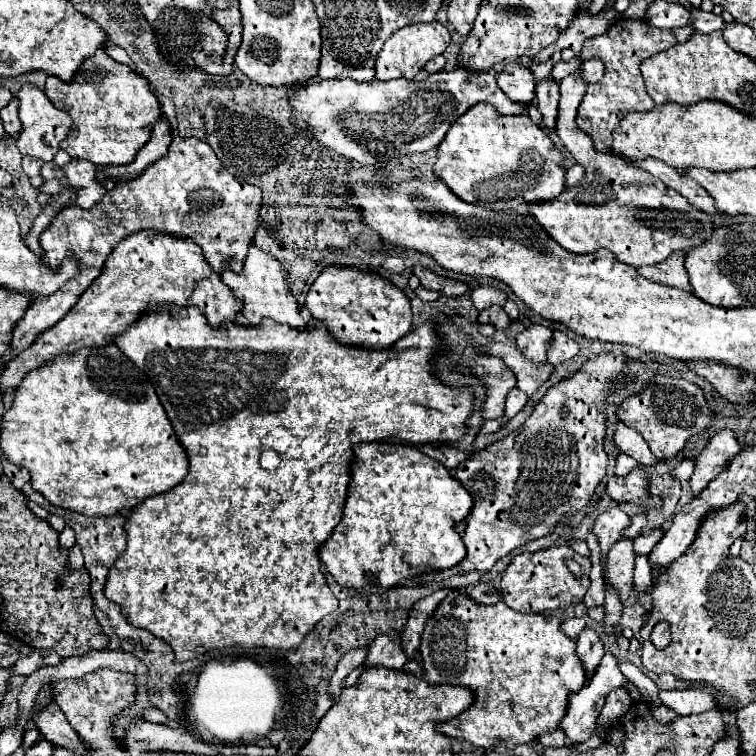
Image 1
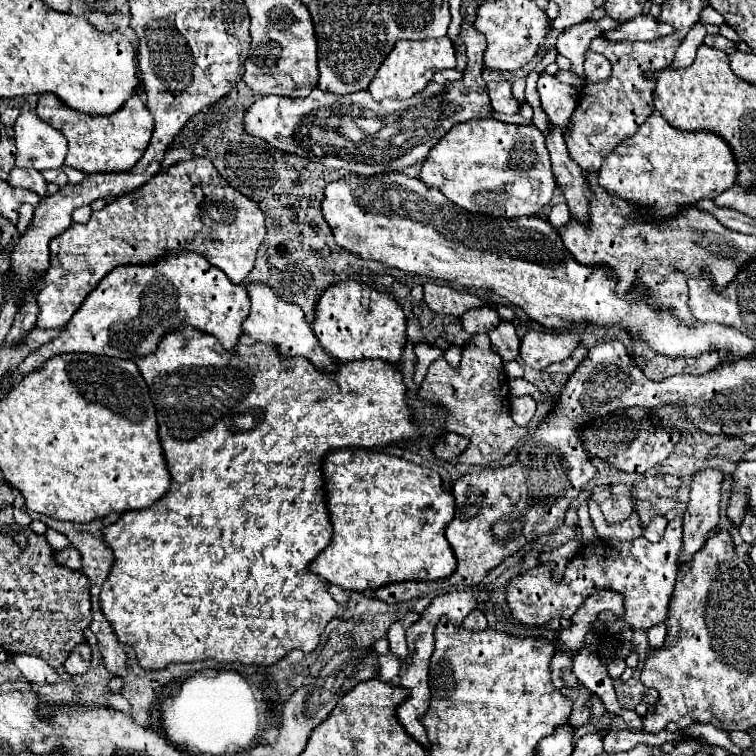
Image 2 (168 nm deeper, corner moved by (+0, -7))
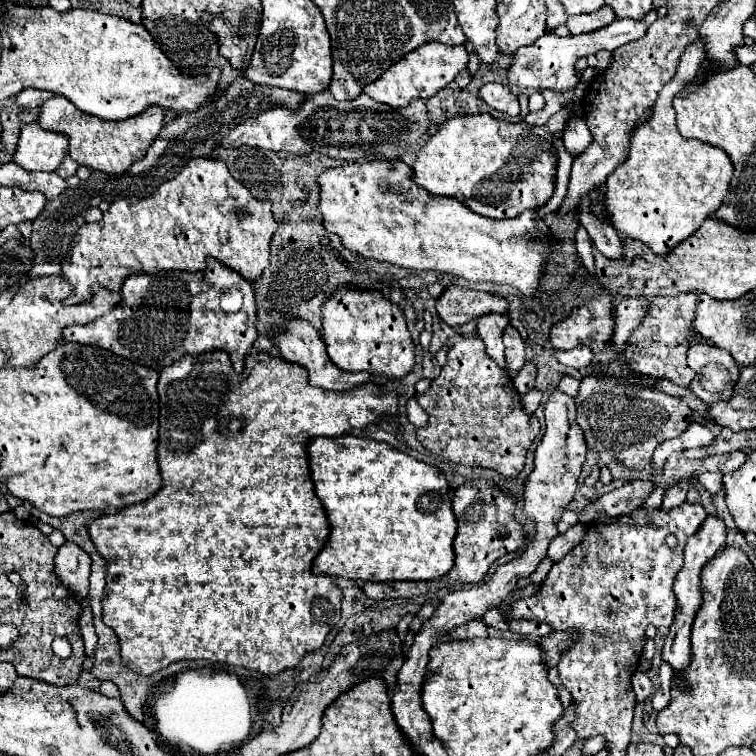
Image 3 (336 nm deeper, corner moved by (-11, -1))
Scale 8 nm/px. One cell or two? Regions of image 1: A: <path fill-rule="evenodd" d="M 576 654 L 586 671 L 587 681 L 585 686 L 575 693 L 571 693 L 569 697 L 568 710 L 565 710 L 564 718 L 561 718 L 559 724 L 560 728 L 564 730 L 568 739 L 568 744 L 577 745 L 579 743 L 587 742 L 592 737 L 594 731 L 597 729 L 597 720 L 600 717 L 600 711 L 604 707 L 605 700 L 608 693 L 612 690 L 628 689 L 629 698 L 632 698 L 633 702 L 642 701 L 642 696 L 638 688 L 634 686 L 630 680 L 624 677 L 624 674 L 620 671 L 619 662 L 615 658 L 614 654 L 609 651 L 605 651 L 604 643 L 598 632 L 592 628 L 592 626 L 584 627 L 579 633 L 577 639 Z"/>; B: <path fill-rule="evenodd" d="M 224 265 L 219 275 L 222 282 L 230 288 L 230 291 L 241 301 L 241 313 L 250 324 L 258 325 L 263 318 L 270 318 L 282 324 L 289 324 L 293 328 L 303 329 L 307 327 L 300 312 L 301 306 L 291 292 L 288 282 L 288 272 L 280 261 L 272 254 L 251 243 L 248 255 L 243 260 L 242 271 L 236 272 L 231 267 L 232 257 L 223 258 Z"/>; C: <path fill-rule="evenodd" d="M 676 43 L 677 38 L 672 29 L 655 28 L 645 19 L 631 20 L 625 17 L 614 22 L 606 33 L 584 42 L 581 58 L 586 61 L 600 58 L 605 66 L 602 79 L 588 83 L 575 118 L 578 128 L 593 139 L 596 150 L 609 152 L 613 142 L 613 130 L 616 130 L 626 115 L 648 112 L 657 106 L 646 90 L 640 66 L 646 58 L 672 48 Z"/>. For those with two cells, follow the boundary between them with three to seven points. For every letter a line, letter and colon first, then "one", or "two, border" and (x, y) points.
A: two, border (605, 651), (598, 664), (589, 677)
B: one
C: one

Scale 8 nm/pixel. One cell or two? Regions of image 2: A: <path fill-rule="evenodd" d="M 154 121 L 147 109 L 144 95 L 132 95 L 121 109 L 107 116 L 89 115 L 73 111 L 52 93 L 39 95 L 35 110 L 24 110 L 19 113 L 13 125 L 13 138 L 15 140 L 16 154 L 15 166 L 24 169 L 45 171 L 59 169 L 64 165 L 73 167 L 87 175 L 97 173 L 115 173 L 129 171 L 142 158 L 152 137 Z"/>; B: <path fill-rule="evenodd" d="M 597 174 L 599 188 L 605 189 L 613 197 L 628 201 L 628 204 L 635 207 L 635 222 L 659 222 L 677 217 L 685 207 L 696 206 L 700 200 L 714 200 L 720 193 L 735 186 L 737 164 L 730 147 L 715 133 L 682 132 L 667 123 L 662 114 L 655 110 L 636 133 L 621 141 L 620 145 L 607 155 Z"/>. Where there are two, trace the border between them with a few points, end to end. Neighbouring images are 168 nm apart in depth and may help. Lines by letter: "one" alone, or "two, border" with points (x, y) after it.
A: two, border (35, 110), (35, 113), (42, 120), (51, 124), (66, 139), (66, 152), (63, 163)
B: one

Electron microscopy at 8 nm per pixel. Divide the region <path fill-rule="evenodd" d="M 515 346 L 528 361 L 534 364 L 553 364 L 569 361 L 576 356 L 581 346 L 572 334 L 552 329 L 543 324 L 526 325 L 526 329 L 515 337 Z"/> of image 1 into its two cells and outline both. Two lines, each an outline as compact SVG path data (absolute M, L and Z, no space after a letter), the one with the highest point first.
M543 324L526 325L526 329L515 337L515 346L528 361L547 364L547 345L553 336L553 329Z
M553 329L553 336L547 345L547 363L558 366L561 362L569 361L579 353L580 346L579 340L572 339L572 334Z

